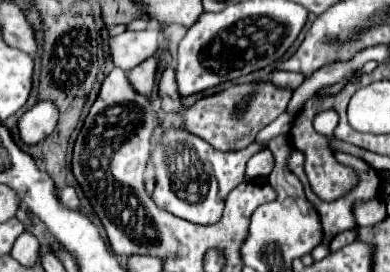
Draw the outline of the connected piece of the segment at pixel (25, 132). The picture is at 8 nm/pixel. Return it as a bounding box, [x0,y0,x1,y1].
[19,101,59,145]

